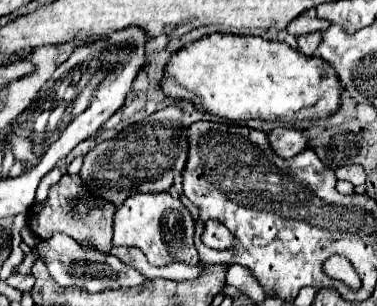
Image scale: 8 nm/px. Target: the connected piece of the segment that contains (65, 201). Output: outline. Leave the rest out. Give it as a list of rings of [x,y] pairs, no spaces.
[[[62,175],[62,179],[50,187],[48,199],[34,205],[28,213],[32,229],[42,237],[50,239],[54,233],[66,233],[76,241],[90,239],[98,249],[112,249],[112,217],[116,207],[104,199],[96,199],[80,181],[78,175]]]

